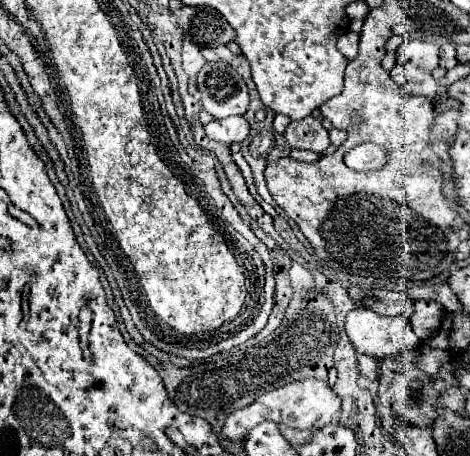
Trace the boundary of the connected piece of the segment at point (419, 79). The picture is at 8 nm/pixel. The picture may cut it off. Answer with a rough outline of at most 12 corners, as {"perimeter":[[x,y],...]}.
{"perimeter":[[405,40],[397,50],[395,84],[433,98],[439,46]]}

